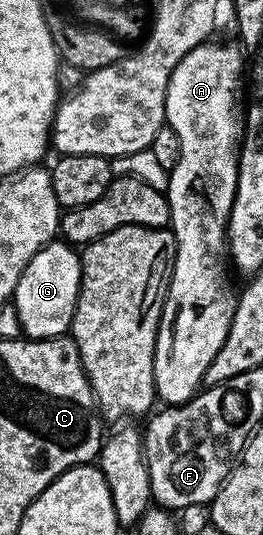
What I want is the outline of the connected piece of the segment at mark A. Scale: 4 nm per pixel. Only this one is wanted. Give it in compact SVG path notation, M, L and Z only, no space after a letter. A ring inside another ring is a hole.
M207 40L201 42L194 51L183 60L178 69L174 71L174 77L170 80L170 91L166 97L166 125L172 127L176 136L180 136L180 160L176 168L169 171L170 185L166 187L164 193L170 202L170 226L176 243L176 253L174 255L174 268L170 272L170 285L166 291L166 302L162 305L162 319L158 325L158 339L154 345L154 388L159 399L163 398L163 403L180 406L183 402L190 401L195 394L199 393L203 385L208 368L212 360L216 360L216 352L224 344L224 340L230 331L230 325L234 320L234 309L238 307L236 290L230 287L230 282L226 279L226 262L228 266L228 227L230 225L230 213L232 204L236 196L238 187L238 155L240 153L240 143L244 133L244 122L240 117L238 106L238 85L243 85L244 70L242 74L242 54L243 51L237 45L229 46L226 42L214 42Z

